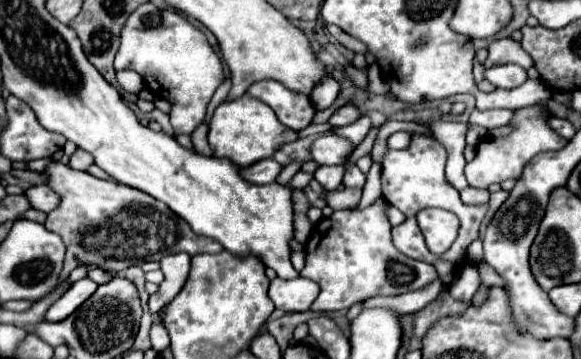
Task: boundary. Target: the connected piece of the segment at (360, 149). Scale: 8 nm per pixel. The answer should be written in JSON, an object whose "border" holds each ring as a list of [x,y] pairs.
{"border":[[[372,127],[364,141],[354,150],[349,160],[350,163],[356,164],[356,162],[363,156],[369,154],[373,148],[375,136],[378,134],[380,127]]]}

